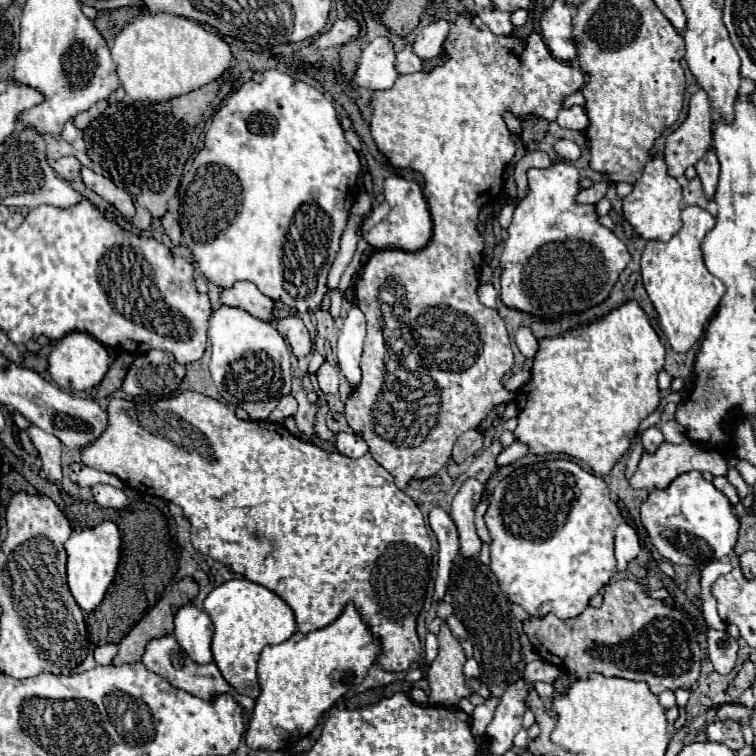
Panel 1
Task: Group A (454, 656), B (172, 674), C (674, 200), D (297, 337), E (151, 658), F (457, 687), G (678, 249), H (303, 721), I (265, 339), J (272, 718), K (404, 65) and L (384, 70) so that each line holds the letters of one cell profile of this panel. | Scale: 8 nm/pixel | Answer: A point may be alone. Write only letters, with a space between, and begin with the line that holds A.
A F
B E
C
D
G
H J
I
K
L

